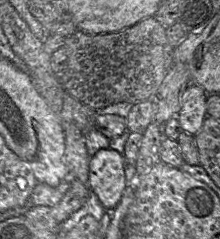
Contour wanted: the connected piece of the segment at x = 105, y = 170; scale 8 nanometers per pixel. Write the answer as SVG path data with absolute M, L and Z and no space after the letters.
M110 148L100 149L90 159L88 186L107 210L118 205L129 185L125 165L123 155Z

